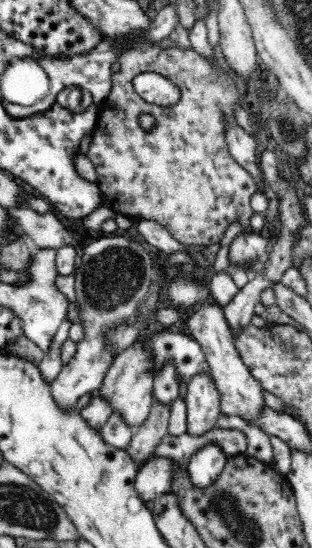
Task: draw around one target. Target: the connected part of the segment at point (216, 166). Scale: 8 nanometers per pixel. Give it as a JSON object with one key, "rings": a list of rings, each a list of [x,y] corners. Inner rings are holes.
{"rings":[[[134,42],[129,45],[129,48],[119,57],[119,72],[112,74],[112,89],[110,90],[110,95],[108,99],[102,101],[99,105],[99,111],[102,114],[98,114],[98,125],[94,129],[93,138],[91,141],[90,149],[88,151],[88,158],[94,163],[94,168],[96,169],[98,178],[96,179],[95,184],[100,189],[102,193],[102,202],[101,204],[107,208],[110,208],[114,213],[121,214],[122,216],[131,217],[132,219],[142,219],[158,222],[160,225],[164,226],[166,230],[170,232],[170,235],[174,237],[176,241],[179,241],[184,246],[208,246],[212,243],[218,243],[226,228],[233,222],[240,221],[243,223],[244,227],[249,228],[249,221],[255,213],[250,207],[251,197],[257,193],[258,185],[252,175],[248,173],[244,167],[241,167],[228,152],[227,142],[225,139],[225,123],[224,123],[224,113],[233,113],[232,105],[239,103],[244,105],[243,97],[245,92],[243,88],[236,85],[232,82],[232,77],[224,71],[224,69],[217,67],[217,70],[214,70],[210,66],[210,63],[204,58],[201,57],[194,48],[190,49],[178,49],[171,48],[169,50],[160,49],[158,44],[148,44],[147,46],[134,46]],[[154,72],[166,77],[166,79],[172,81],[174,85],[177,85],[181,89],[181,100],[175,106],[172,107],[162,107],[155,106],[154,104],[144,101],[142,97],[138,95],[138,92],[133,88],[133,79],[140,73]],[[141,113],[150,113],[156,118],[156,127],[154,130],[151,130],[150,133],[140,128],[138,123],[138,116]]]}

